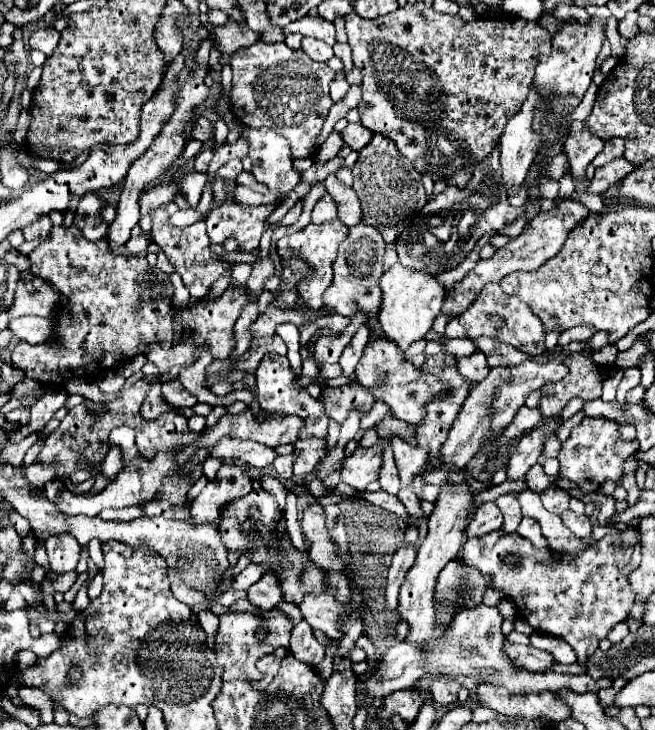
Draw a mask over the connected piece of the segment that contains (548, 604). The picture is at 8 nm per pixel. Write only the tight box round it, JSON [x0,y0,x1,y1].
[462,516,636,664]

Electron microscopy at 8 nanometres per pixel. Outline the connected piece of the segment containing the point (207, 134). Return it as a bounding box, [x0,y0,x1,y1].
[190,116,212,142]

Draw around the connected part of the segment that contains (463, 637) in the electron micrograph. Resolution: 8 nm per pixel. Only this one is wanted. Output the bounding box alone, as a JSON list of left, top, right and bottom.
[362,606,612,701]

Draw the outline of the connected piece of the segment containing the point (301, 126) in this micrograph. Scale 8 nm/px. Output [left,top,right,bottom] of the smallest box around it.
[230,40,334,160]

